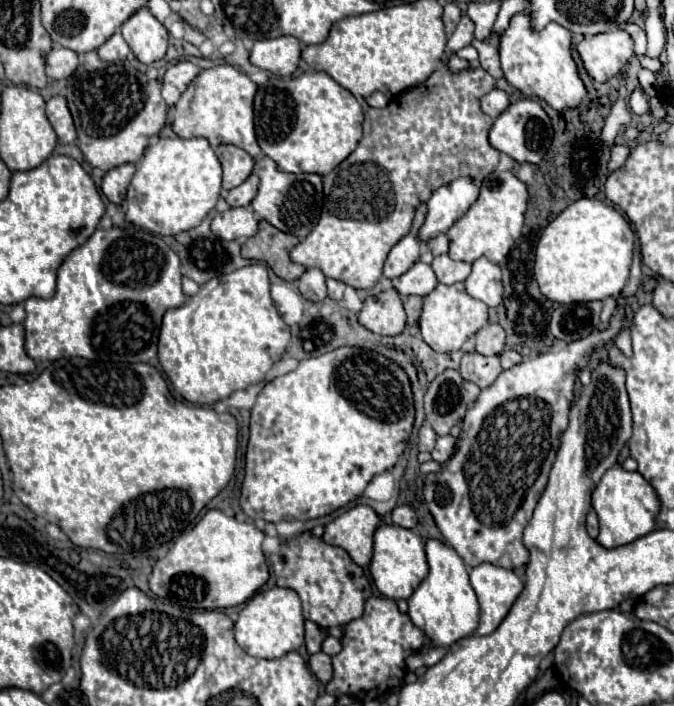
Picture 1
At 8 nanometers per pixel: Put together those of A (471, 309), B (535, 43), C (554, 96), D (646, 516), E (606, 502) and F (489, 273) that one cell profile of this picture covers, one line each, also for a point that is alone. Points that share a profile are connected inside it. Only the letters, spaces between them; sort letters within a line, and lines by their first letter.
A
B C
D E
F

